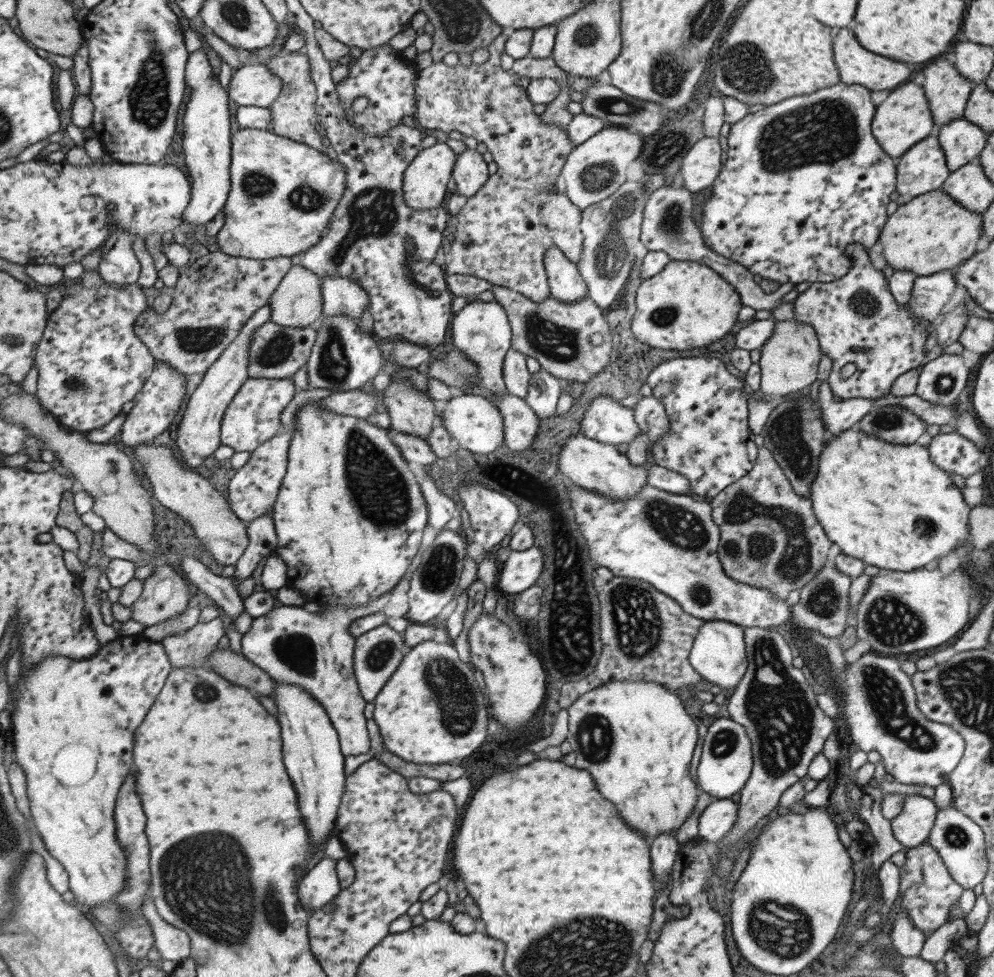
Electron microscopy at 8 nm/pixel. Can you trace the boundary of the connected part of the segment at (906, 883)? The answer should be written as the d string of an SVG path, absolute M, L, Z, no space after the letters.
M926 843L907 849L899 871L898 895L901 896L899 909L904 910L911 925L925 933L934 932L943 923L948 922L949 910L954 904L958 904L963 888L953 882L937 852Z

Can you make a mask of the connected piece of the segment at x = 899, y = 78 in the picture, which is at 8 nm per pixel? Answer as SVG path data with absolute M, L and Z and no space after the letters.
M849 26L839 28L837 34L833 36L833 62L841 83L849 85L861 84L861 86L865 86L870 91L891 90L899 82L903 82L903 80L909 78L911 70L909 70L907 64L893 62L893 60L887 60L883 56L875 56L873 52L867 52L867 49L863 50L847 28Z

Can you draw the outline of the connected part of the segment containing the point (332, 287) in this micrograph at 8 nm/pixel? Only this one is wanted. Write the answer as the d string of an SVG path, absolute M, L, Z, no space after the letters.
M343 276L321 278L322 316L353 317L359 320L369 305L367 292Z

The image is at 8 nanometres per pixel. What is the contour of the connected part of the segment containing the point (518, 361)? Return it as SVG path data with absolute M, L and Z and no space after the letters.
M509 348L502 363L502 379L506 392L522 399L525 396L530 376L526 370L525 358L520 352Z

